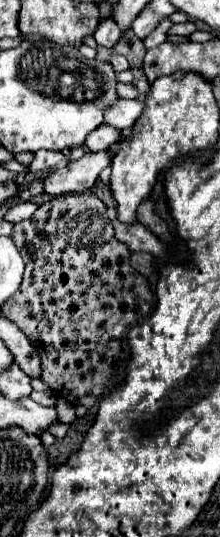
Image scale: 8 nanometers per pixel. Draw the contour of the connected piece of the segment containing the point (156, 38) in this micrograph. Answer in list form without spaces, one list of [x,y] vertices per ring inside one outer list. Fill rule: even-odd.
[[[163,18],[163,20],[157,24],[157,28],[143,40],[145,46],[147,46],[147,48],[157,48],[159,44],[167,42],[167,36],[169,36],[171,26],[173,26],[173,22],[171,22],[169,18]]]

